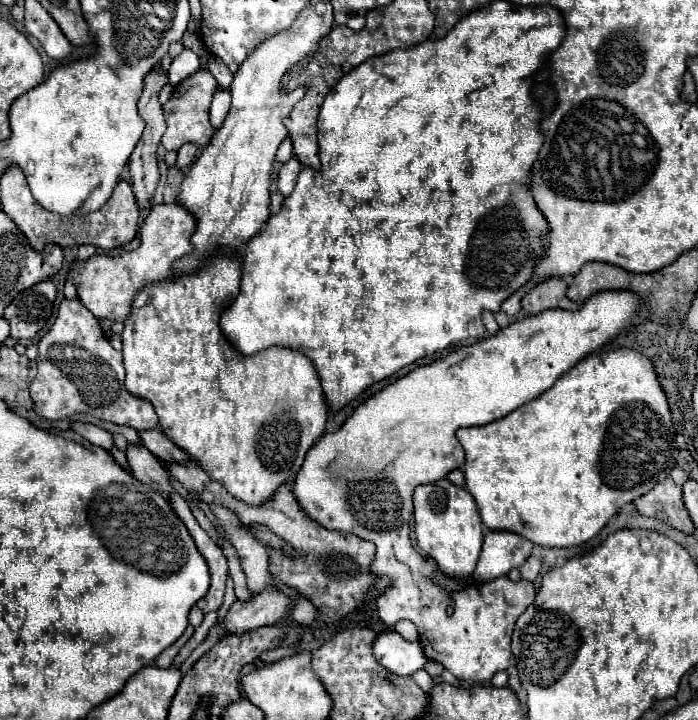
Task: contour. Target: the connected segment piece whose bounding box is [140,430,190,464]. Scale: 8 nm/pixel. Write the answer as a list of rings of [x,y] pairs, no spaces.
[[[146,430],[140,434],[140,440],[160,460],[166,460],[170,464],[190,462],[190,456],[182,448],[178,448],[170,438],[166,438],[160,430]]]

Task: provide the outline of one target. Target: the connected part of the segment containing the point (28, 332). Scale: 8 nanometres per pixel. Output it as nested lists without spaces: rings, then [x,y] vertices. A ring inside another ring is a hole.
[[[50,280],[38,282],[28,290],[22,290],[4,310],[4,318],[10,324],[10,336],[14,340],[30,340],[40,332],[54,308],[56,286]]]

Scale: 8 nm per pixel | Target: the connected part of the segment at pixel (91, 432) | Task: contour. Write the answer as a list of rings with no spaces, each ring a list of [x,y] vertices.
[[[72,422],[70,426],[74,432],[78,432],[82,438],[86,438],[88,442],[104,448],[104,450],[110,450],[114,446],[112,442],[112,434],[106,432],[104,428],[100,426],[94,426],[94,424],[86,424],[86,422]]]

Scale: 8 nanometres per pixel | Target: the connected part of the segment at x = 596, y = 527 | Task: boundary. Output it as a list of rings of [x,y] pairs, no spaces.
[[[630,348],[586,356],[536,400],[486,426],[460,428],[456,436],[466,450],[466,490],[474,496],[482,522],[490,530],[508,530],[552,548],[580,546],[594,538],[624,504],[666,480],[680,452],[654,364]]]

